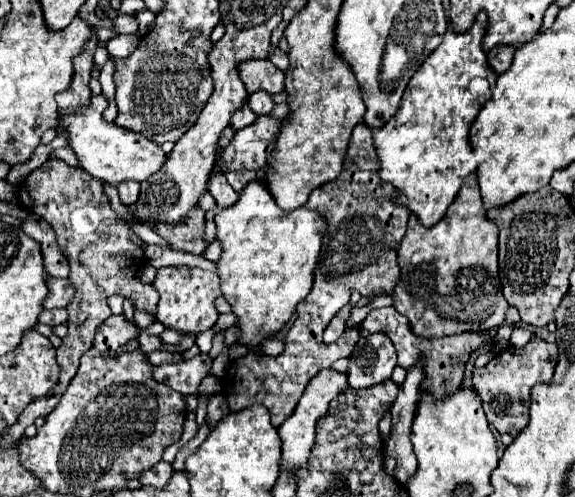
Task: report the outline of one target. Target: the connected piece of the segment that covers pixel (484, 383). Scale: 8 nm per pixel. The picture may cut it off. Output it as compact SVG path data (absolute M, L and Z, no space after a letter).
M534 336L524 348L506 348L496 354L484 368L474 368L472 382L482 400L488 422L502 434L508 432L518 436L530 422L530 390L538 382L548 382L554 376L554 366L558 362L558 348L538 336Z

